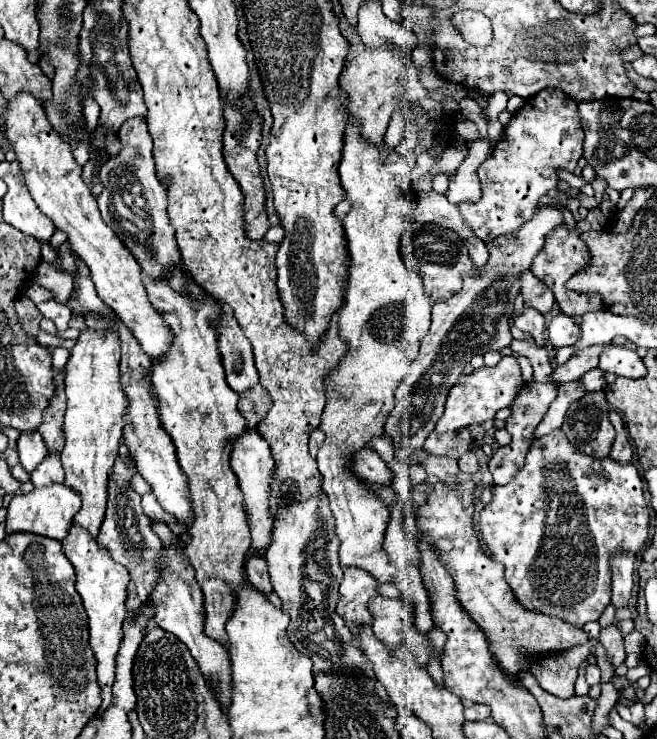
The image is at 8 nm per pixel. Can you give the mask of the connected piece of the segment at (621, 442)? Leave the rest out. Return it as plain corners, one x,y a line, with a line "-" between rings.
611,412
609,414
615,430
617,430
617,438
613,442
613,448
611,448
611,454
615,462
621,462
621,464
629,464
633,462
633,448
631,448
631,442
629,442
629,434
625,430
625,424
621,420
621,416
617,412

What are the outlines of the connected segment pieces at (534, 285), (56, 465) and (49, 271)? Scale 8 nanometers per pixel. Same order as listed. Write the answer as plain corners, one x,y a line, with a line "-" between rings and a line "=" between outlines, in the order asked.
525,272
521,276
521,296
523,296
523,306
531,306
539,310
543,316
551,312
555,298
553,292
531,272
=
47,454
47,458
37,466
37,470
31,472
31,482
35,484
35,488
49,486
53,482
63,482
59,454
=
41,260
34,280
40,286
51,290
59,303
66,305
73,289
73,277
70,274
54,270
47,262

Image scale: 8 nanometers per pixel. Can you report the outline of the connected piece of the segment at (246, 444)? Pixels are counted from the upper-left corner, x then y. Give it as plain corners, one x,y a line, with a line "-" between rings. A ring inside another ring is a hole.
247,430
233,448
233,456
231,456
231,468
239,480
239,488
243,494
243,504
245,504
245,514
247,514
247,526
251,532
251,550
249,554
253,556
265,556
269,542
271,542
271,514
269,514
269,496
271,496
271,482
273,482
273,456
269,450
269,444
265,442
265,438
253,430

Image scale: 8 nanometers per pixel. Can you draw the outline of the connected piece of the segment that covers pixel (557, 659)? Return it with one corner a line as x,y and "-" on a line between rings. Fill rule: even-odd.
590,639
587,644
575,646
567,652
539,658
531,664
531,674
549,694
557,698
573,698
579,666
589,660
596,642
598,640

